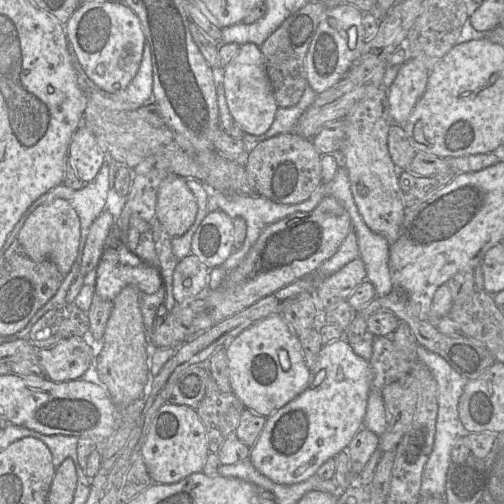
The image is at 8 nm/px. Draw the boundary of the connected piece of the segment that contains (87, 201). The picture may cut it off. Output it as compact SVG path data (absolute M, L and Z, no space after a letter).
M107 160L102 165L96 178L85 184L81 189L72 189L61 184L34 201L21 218L26 219L32 211L40 205L55 199L65 199L77 212L81 227L81 245L78 264L81 264L83 251L90 227L94 220L108 206L108 191L111 188L109 181L109 164Z

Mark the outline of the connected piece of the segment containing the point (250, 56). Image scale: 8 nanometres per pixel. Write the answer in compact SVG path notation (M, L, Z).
M254 43L240 45L237 54L223 68L222 78L227 105L234 121L246 134L264 134L273 123L278 105L260 47Z

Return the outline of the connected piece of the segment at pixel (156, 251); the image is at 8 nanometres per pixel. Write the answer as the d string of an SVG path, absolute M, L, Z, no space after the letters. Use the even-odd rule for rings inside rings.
M132 218L130 220L129 229L125 236L125 245L132 253L136 254L143 261L156 267L160 271L166 294L164 306L168 312L171 312L175 306L175 298L173 295L173 273L179 262L179 259L173 253L171 242L172 238L167 234L158 220L151 220L149 222L141 218Z

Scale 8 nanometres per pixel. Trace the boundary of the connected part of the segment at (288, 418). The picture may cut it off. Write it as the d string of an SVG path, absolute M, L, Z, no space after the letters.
M338 339L322 346L317 362L310 370L309 387L267 417L257 441L250 448L249 459L253 466L275 483L294 484L312 477L326 460L345 450L363 427L373 381L370 362L358 356L346 339Z

